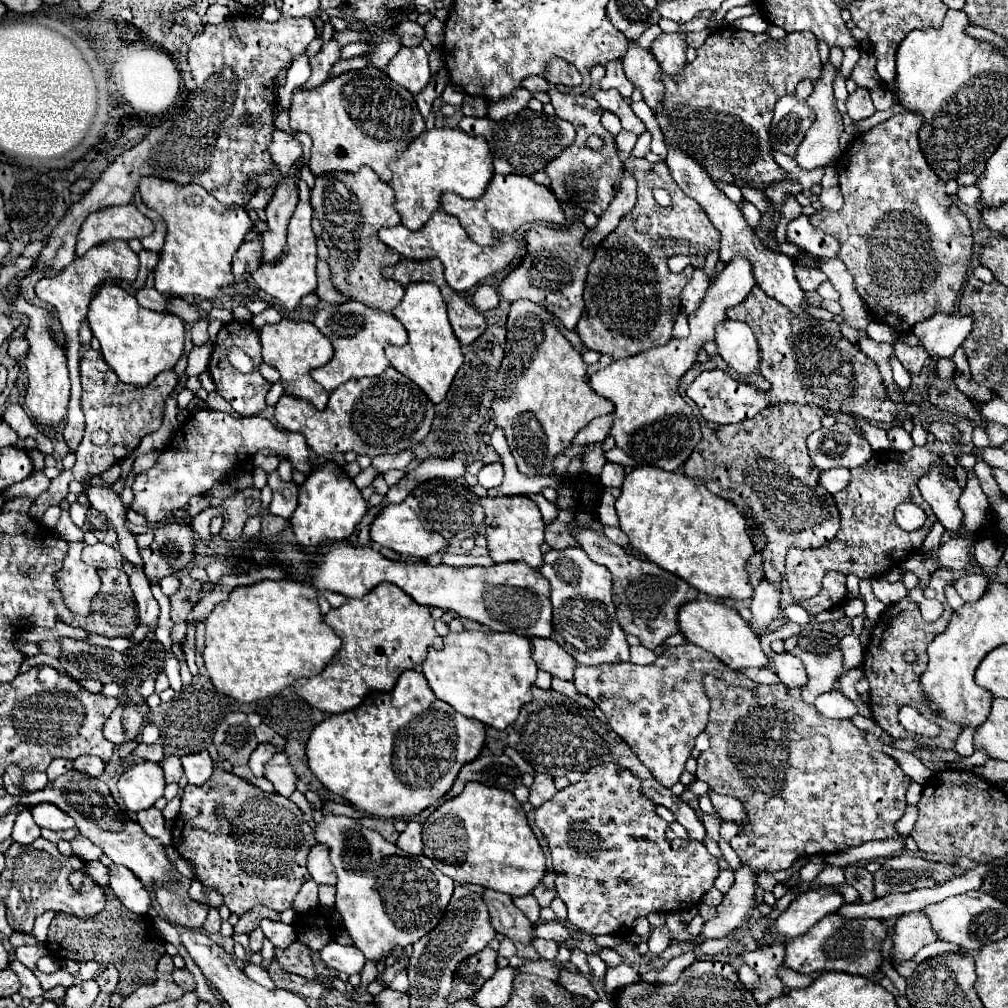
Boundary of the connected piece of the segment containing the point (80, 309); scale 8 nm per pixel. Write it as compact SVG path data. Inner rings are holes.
M113 240L113 242L105 242L95 246L93 250L87 252L87 256L77 256L67 268L61 270L61 274L55 274L51 278L41 278L35 286L35 294L45 300L47 304L53 304L63 328L63 334L67 338L67 366L71 372L71 402L69 402L69 412L67 412L67 422L65 422L65 430L63 430L63 438L69 446L71 452L77 450L77 444L81 442L83 436L83 428L85 428L85 418L81 412L81 382L79 382L79 328L81 322L87 316L87 306L95 294L95 288L99 284L103 284L105 280L125 280L131 282L137 278L139 272L139 258L137 254L129 248L129 244L125 240Z

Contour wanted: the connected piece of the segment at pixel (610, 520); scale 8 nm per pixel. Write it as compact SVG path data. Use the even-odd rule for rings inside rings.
M605 492L601 496L601 502L597 504L597 516L599 516L601 524L619 526L619 518L617 518L617 512L615 512L615 498L613 498L613 494Z

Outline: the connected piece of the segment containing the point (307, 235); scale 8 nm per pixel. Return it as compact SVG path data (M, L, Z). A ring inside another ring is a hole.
M299 180L297 182L297 192L299 192L299 202L297 202L297 208L295 208L295 212L293 212L293 216L289 220L289 228L287 228L287 248L285 248L283 258L279 258L277 262L263 262L253 272L253 280L257 282L257 286L263 292L267 292L269 296L277 298L287 310L293 310L303 296L315 292L315 288L317 288L317 276L315 276L317 246L315 246L315 234L311 230L313 208L309 204L311 190L307 188L307 184L303 180Z

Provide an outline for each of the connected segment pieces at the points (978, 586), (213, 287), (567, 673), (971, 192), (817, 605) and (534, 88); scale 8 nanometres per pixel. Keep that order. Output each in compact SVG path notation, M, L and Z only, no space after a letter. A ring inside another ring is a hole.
M963 574L963 578L955 580L955 590L965 602L975 602L987 592L989 578L985 574Z
M145 176L139 182L143 204L161 214L167 224L165 246L161 260L153 270L155 288L167 296L199 296L203 300L215 300L219 290L235 284L231 272L231 260L245 240L245 234L253 228L245 208L223 206L217 200L209 202L207 192L199 186L179 186L177 182Z
M533 638L533 660L539 670L545 670L561 680L573 680L577 662L559 644L555 644L555 640Z
M965 186L965 188L959 188L957 190L957 198L963 204L967 204L967 206L975 206L977 200L979 200L979 196L981 196L981 192L975 186Z
M829 570L823 576L823 586L821 592L811 598L801 602L801 606L809 612L809 614L819 614L823 610L833 610L837 606L843 604L843 600L847 598L847 586L845 586L845 574L843 572L835 572Z
M527 76L521 82L523 88L527 88L529 92L547 92L547 82L541 76Z

